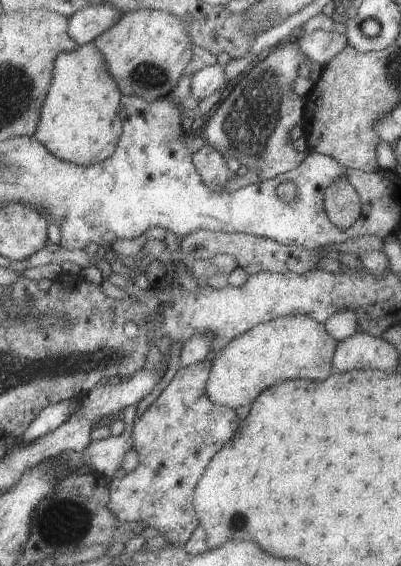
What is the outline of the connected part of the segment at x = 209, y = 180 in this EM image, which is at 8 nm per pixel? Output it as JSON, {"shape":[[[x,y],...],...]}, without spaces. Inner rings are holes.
{"shape":[[[204,143],[195,153],[190,154],[193,165],[200,175],[202,184],[212,192],[225,189],[226,181],[235,175],[227,169],[226,159],[216,149]]]}

